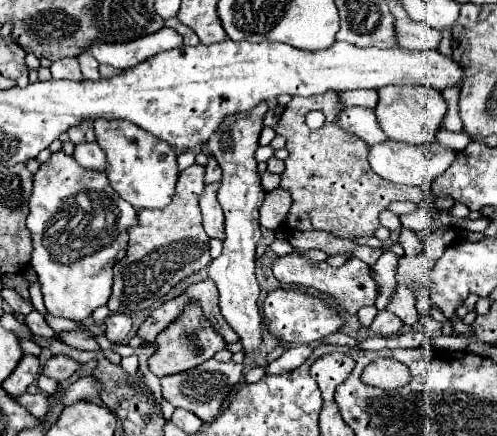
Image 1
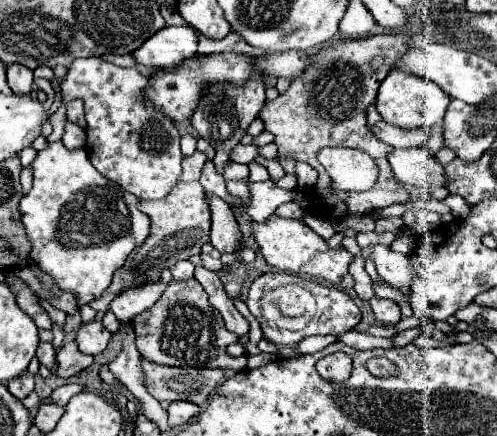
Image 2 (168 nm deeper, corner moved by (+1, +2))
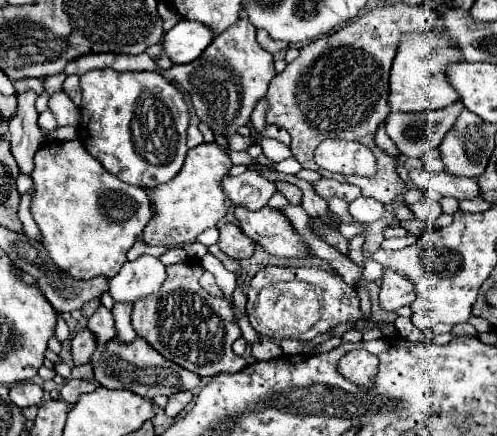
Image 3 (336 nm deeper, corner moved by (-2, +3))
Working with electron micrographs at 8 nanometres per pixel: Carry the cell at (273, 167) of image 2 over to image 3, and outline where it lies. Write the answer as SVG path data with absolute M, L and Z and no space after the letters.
M275 181L275 183L277 183L277 191L281 191L291 205L301 205L301 189L299 187L295 187L287 181Z

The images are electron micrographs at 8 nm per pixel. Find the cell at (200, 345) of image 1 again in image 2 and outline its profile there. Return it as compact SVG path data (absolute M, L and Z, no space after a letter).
M192 278L186 282L170 282L166 292L160 296L160 300L144 314L138 314L134 320L134 332L136 332L136 348L142 354L144 360L150 360L154 364L162 366L196 366L196 368L232 368L242 370L246 368L246 358L232 358L226 354L226 346L232 342L238 342L238 336L228 332L222 316L210 306L208 294L204 288Z

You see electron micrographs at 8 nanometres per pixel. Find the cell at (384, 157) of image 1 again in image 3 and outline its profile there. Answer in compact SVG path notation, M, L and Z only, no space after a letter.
M425 167L413 169L409 173L409 179L417 183L423 191L435 191L441 197L455 197L455 199L475 199L481 197L481 187L475 179L449 175L445 171L441 173L429 173Z

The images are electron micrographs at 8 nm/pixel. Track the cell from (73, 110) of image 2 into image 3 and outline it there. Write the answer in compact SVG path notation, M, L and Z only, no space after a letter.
M67 75L67 79L63 81L63 91L75 101L75 105L81 103L81 87L77 75Z

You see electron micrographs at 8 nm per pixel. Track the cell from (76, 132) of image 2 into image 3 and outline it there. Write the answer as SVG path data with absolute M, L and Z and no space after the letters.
M55 91L49 97L49 111L55 115L57 125L77 125L81 119L79 107L69 99L65 91Z

